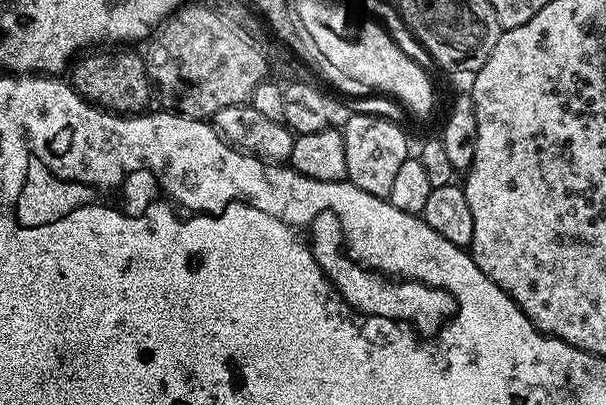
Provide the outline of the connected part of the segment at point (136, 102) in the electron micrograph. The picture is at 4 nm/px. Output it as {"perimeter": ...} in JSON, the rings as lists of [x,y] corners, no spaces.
{"perimeter":[[[93,48],[72,63],[71,85],[82,98],[114,114],[132,116],[142,113],[155,98],[155,87],[149,81],[144,57],[133,48]]]}

